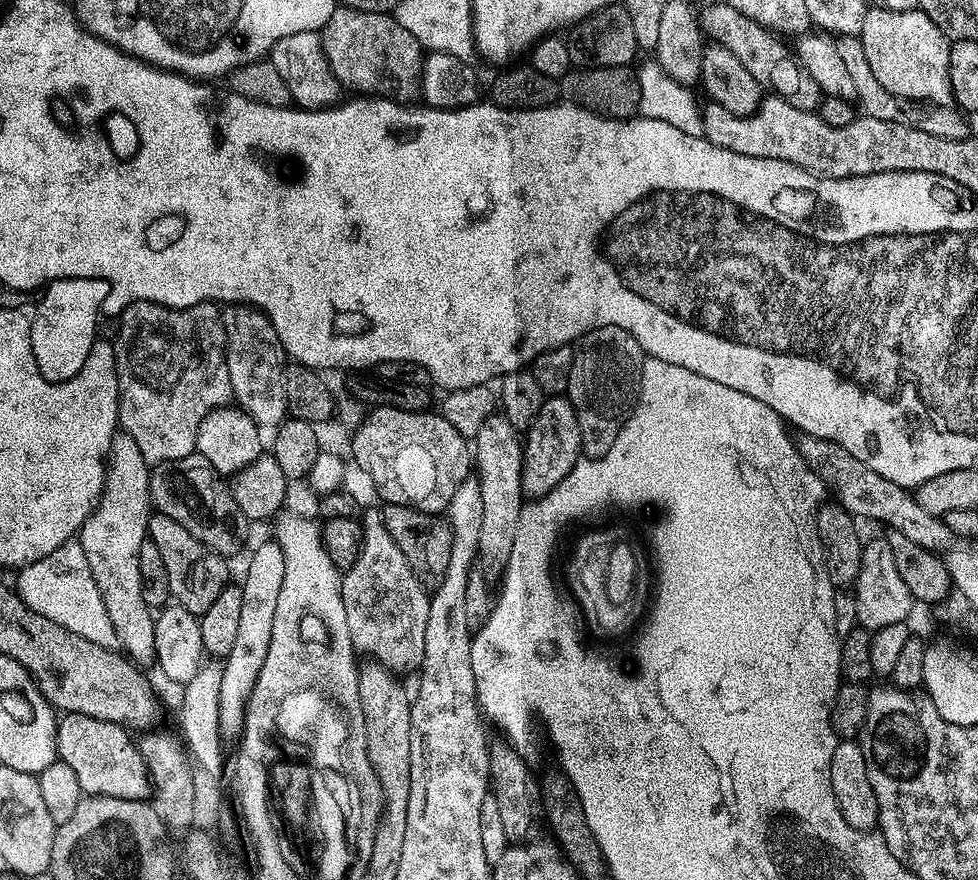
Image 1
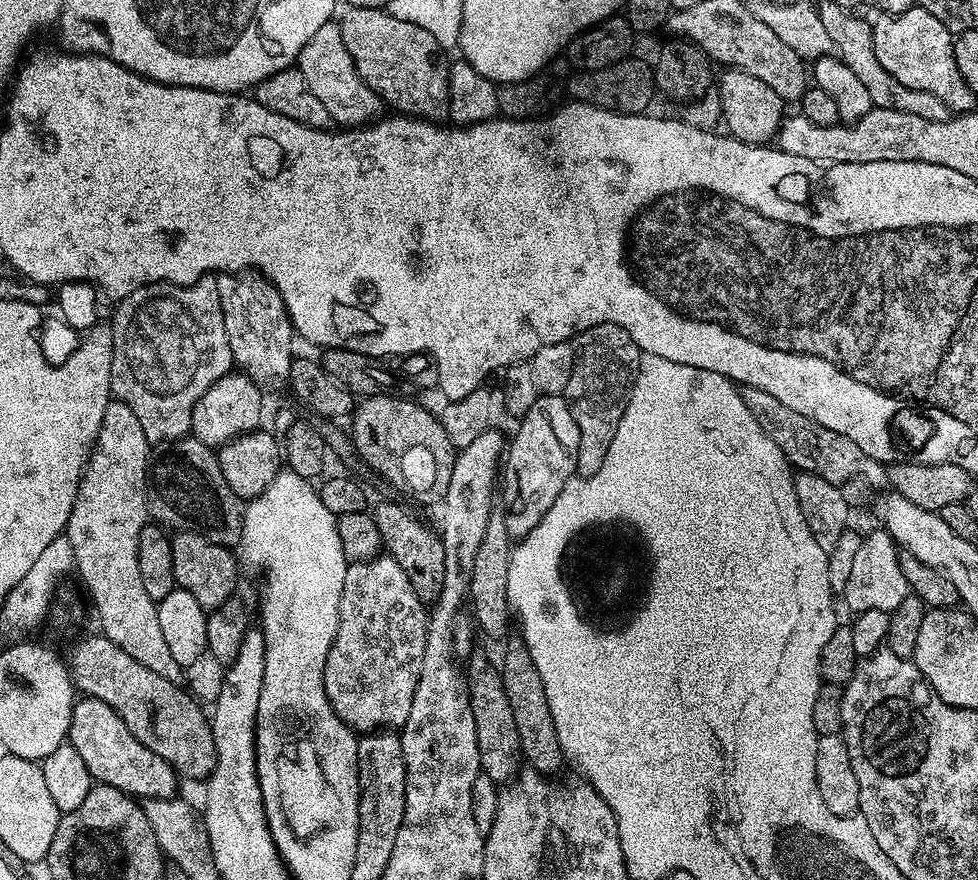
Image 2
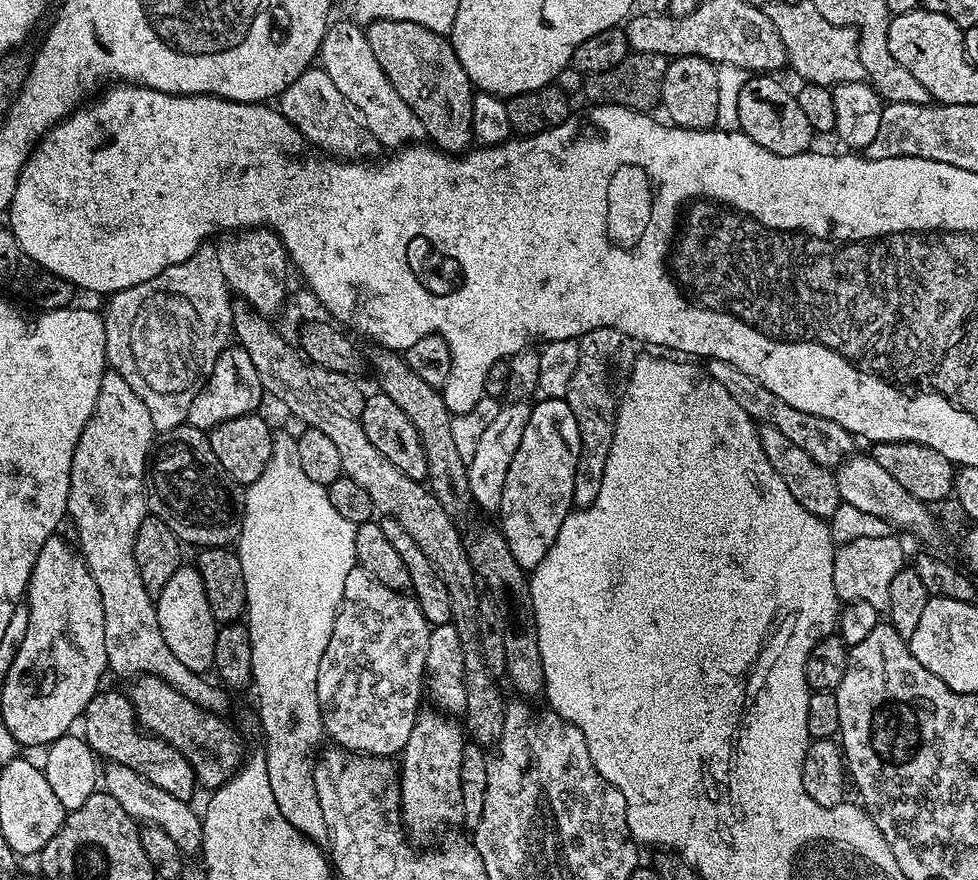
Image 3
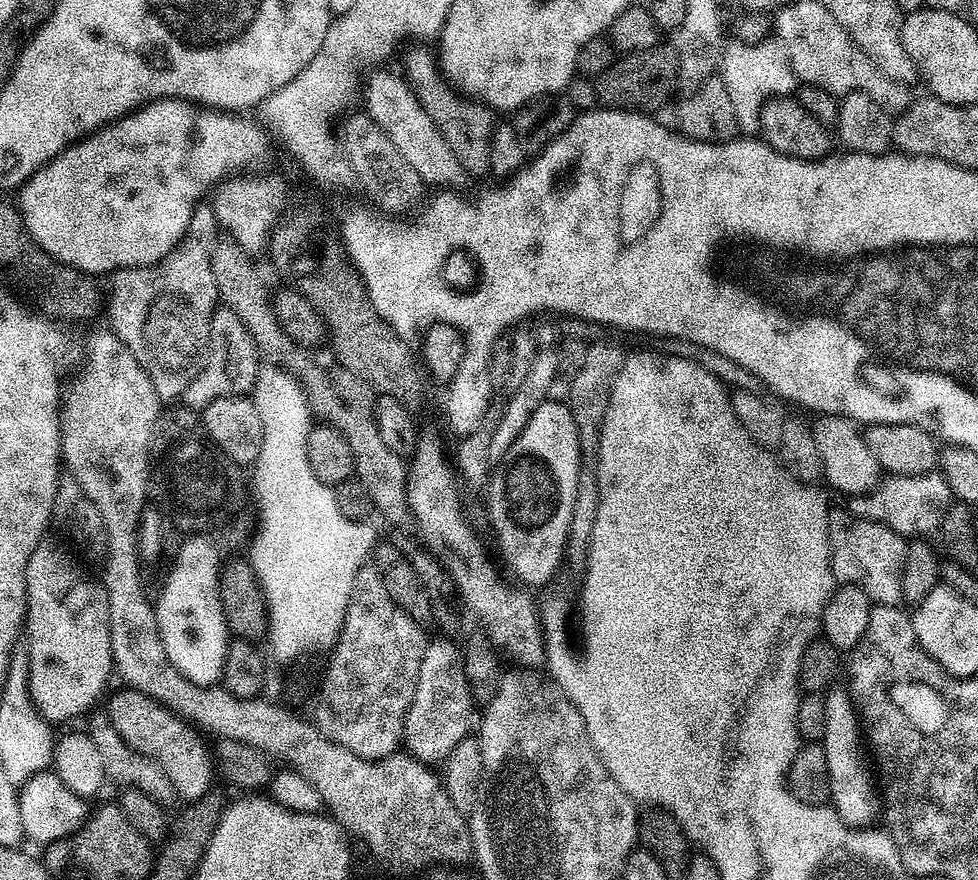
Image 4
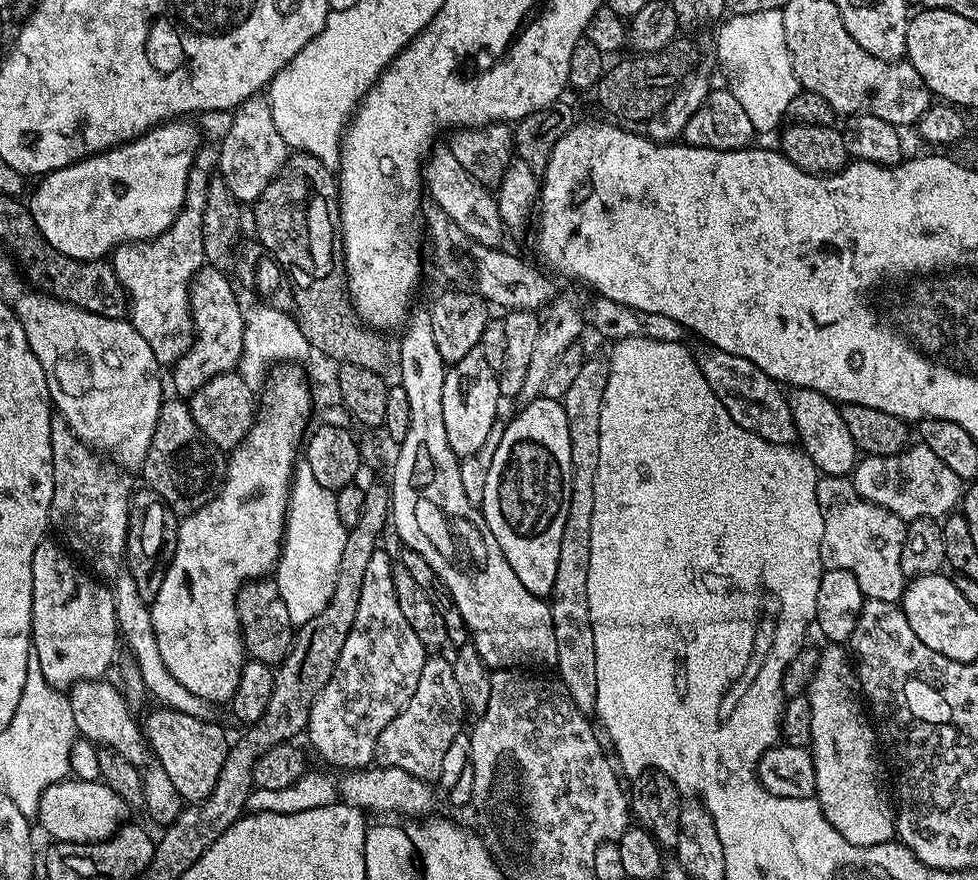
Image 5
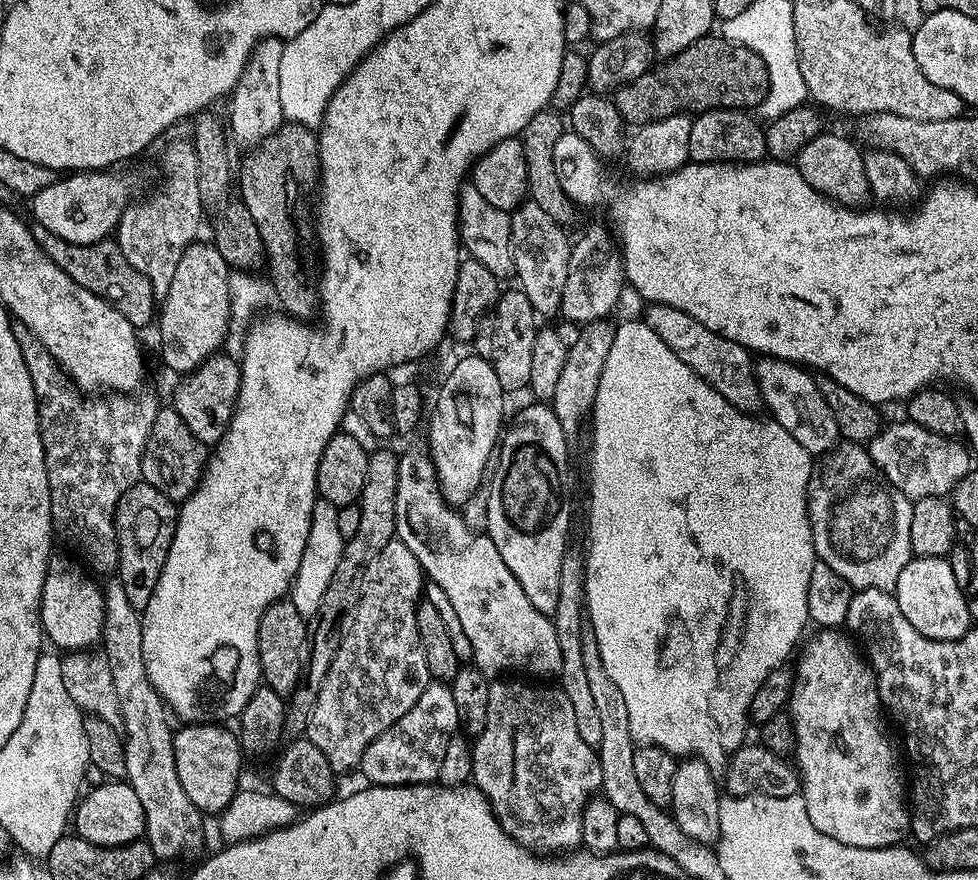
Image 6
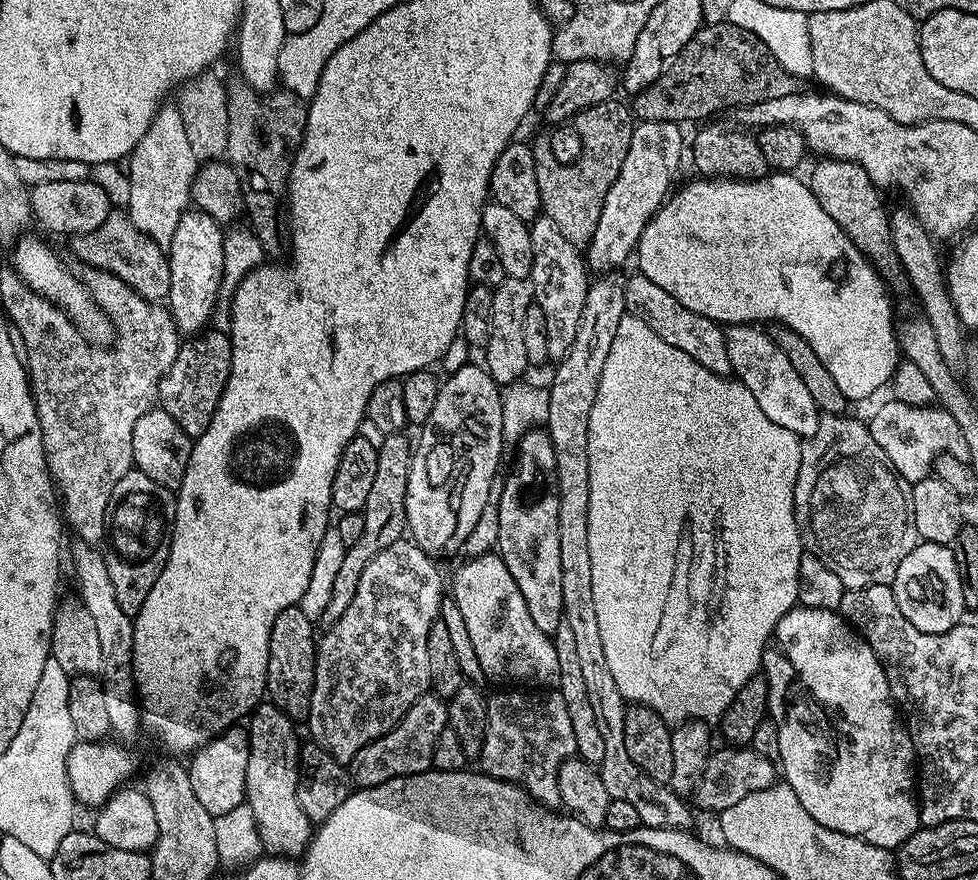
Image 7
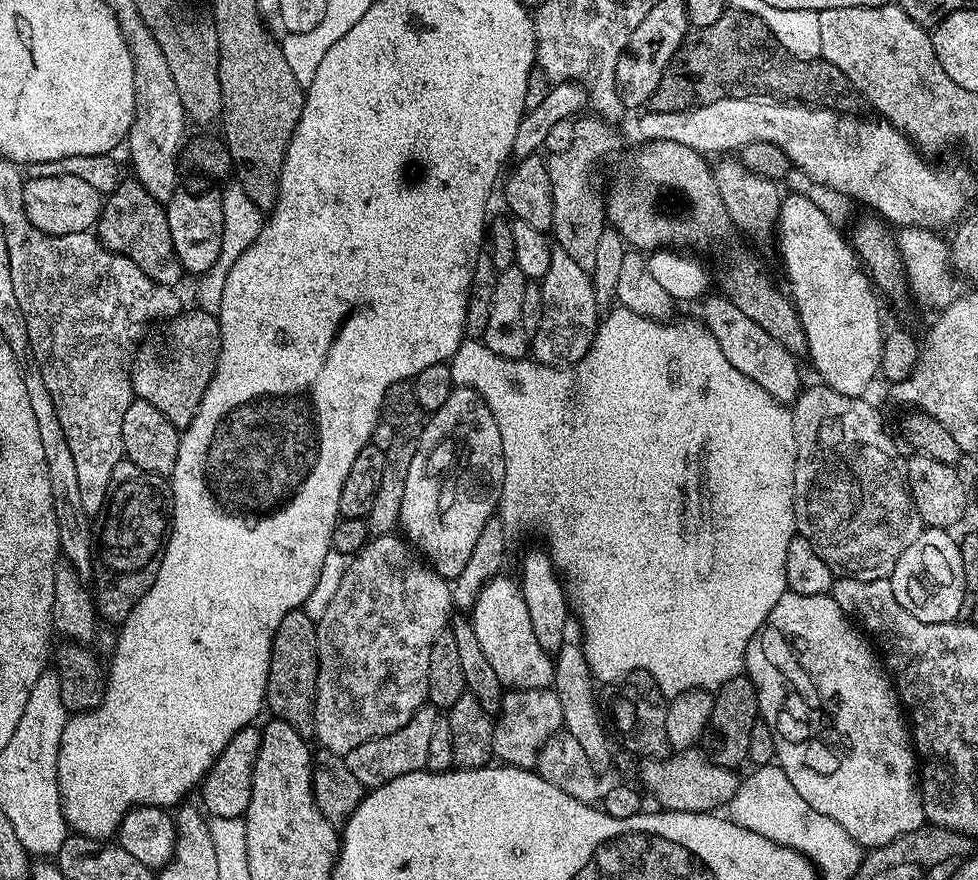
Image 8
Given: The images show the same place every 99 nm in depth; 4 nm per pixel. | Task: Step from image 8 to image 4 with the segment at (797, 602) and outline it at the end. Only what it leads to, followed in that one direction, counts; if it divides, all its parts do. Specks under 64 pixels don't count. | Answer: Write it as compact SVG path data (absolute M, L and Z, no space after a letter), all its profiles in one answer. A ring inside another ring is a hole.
M836 686L824 696L824 738L826 766L830 770L830 804L849 826L862 828L877 823L882 812L882 800L874 783L874 772L864 765L866 744L862 739L852 698L843 687Z

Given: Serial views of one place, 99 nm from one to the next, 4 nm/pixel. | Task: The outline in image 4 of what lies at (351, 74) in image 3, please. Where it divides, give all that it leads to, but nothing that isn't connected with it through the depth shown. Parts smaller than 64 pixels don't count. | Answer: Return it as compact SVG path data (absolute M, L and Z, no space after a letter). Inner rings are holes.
M384 70L369 71L372 73L369 74L368 81L365 84L363 81L363 111L386 132L394 142L395 149L414 166L425 185L440 184L436 186L447 186L452 190L463 189L466 179L464 167L458 162L458 158L454 158L454 150L446 146L446 138L442 138L442 130L434 126L434 118L430 118L430 114L422 110L418 98L399 71L380 71Z

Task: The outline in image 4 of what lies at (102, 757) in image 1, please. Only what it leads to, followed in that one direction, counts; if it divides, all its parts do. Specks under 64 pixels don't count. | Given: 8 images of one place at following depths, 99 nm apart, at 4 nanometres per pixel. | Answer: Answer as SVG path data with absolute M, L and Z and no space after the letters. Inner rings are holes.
M127 686L121 689L121 692L107 697L106 715L114 730L118 730L118 734L135 752L158 762L158 766L166 770L166 778L170 778L181 801L201 800L203 796L209 795L212 772L214 776L214 752L210 744L207 744L209 741L187 720L183 720L154 698Z

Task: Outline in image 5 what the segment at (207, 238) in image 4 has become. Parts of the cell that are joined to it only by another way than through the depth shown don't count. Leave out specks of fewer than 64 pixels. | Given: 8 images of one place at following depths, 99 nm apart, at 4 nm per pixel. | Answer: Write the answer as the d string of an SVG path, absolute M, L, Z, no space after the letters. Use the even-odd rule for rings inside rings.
M203 162L193 164L186 182L184 209L178 214L174 223L153 240L120 244L110 254L110 263L114 274L124 288L127 319L134 326L134 330L138 330L138 334L142 334L142 338L146 338L150 350L154 350L154 358L162 366L175 365L176 361L188 353L194 339L190 290L192 289L192 279L206 264L202 246L202 214L206 214L206 190L213 172L213 165L211 168L210 165L203 164Z

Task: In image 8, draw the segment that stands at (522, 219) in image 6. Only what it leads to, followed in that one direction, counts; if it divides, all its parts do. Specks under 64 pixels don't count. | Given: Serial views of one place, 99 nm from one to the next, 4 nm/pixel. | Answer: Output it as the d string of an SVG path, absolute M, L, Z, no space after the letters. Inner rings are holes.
M556 246L552 250L550 270L546 270L544 279L539 281L539 285L542 290L544 309L538 330L531 333L530 336L531 359L538 364L545 364L547 368L571 369L573 366L579 365L580 361L584 359L584 355L590 350L598 327L598 315L596 316L598 305L592 289L591 275L586 270L582 270L582 266L578 266L578 262L574 262L574 258L570 258L570 254L566 254L566 250Z

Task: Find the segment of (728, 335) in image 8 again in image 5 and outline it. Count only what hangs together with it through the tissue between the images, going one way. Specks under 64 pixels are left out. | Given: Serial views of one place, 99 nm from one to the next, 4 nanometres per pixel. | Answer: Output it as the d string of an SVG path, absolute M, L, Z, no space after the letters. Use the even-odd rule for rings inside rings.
M793 388L787 393L790 414L794 414L794 426L799 447L809 456L814 466L825 476L848 476L856 467L858 449L835 400L818 394L818 390Z

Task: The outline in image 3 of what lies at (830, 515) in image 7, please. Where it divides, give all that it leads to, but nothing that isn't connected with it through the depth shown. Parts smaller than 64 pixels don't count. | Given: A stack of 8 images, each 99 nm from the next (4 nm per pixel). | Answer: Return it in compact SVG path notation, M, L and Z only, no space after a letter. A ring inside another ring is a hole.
M895 535L882 538L856 538L849 544L839 545L834 558L834 590L844 602L870 602L870 606L887 610L890 606L890 582L906 566L904 548L896 541Z

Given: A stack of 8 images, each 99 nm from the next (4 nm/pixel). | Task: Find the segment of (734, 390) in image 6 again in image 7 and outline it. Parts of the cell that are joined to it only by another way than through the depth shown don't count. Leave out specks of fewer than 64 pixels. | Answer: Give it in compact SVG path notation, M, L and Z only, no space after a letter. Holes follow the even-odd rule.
M633 274L624 280L624 311L627 315L638 318L662 338L662 342L670 342L682 354L690 354L694 362L706 366L715 376L732 376L732 366L730 364L730 354L726 348L725 329L716 321L706 318L702 314L694 314L694 310L686 310L678 298L666 294L662 286L654 286L648 276Z

